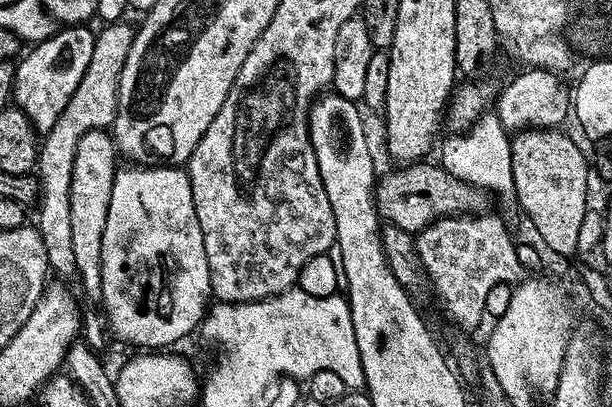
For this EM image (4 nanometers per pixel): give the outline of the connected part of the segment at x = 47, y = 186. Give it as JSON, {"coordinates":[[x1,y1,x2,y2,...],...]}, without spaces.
{"coordinates":[[127,23,108,24,98,30,93,60,89,63,89,71,85,71,85,79,81,79,81,87,77,87,77,95,69,99,69,107,57,119,53,131,45,134,39,150,37,176,41,194,37,206,39,222,37,228,43,237,47,263,56,278,74,278,77,274,77,259,73,255,73,203,71,188,73,187,73,163,77,161,77,147,81,147,81,139,96,131,107,131,117,119,118,91,122,71,126,60,133,49,136,30,130,29]]}

